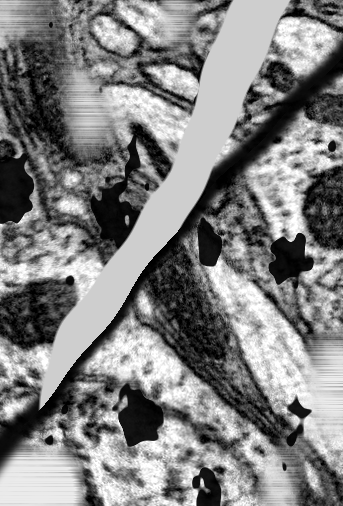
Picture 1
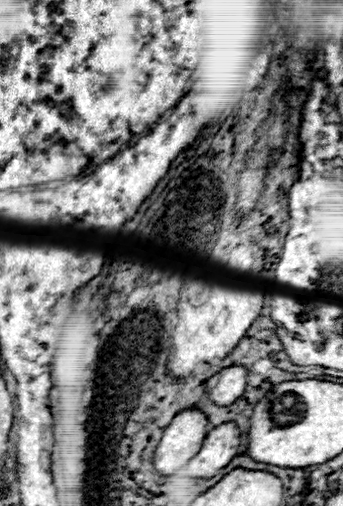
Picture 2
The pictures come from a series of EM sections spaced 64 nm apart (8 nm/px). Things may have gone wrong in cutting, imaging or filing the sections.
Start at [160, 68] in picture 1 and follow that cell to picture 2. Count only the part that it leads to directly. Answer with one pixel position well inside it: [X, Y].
[224, 388]

